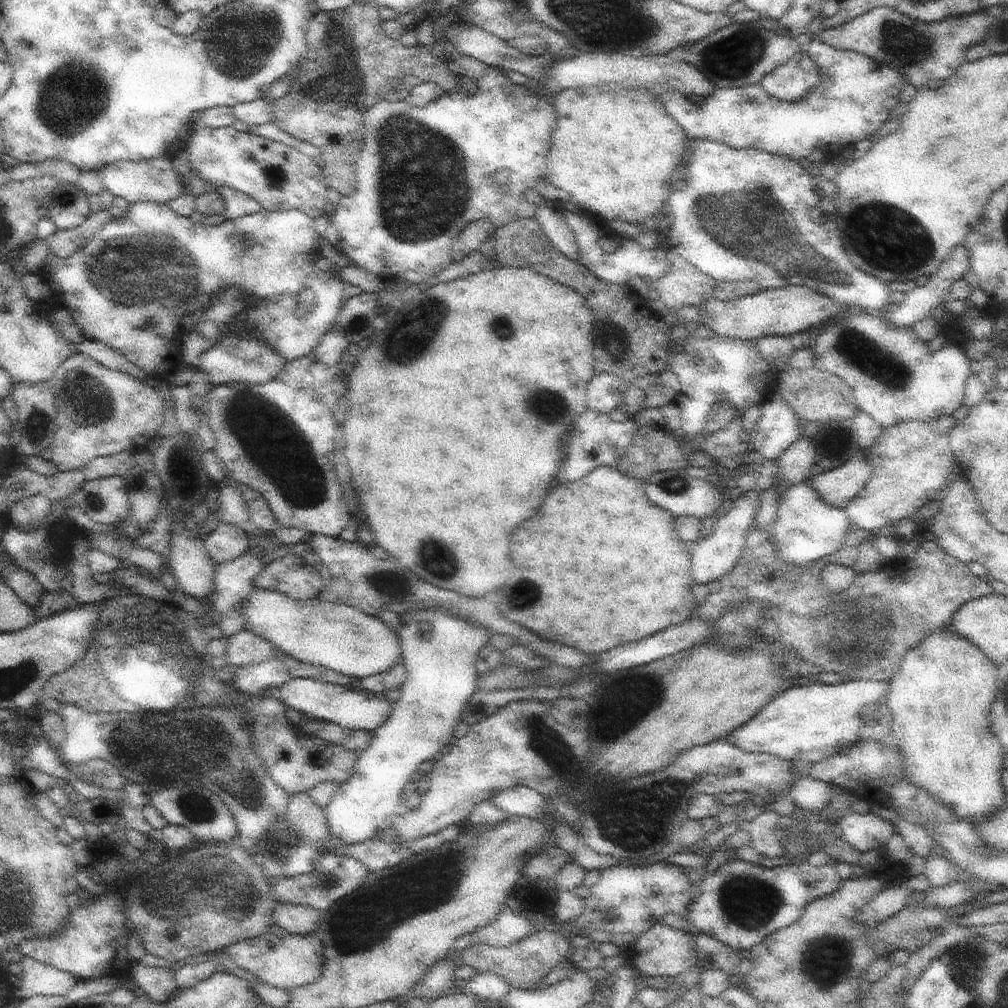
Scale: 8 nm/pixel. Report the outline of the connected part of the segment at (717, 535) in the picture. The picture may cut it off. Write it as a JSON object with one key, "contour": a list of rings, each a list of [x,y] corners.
{"contour":[[[761,489],[743,492],[740,499],[728,503],[727,507],[721,512],[715,524],[715,531],[691,546],[691,573],[696,584],[707,585],[714,580],[720,581],[723,576],[734,570],[739,561],[748,531],[757,517],[760,505]]]}

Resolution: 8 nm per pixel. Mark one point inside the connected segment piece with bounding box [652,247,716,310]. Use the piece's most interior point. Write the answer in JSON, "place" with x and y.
{"place":[684,284]}

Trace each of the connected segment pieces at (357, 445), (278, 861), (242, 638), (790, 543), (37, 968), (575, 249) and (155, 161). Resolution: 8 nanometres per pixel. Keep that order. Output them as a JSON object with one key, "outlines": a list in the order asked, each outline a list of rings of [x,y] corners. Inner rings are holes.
{"outlines":[[[[496,266],[445,283],[439,282],[403,303],[394,322],[386,324],[386,332],[382,330],[376,338],[370,338],[370,344],[363,350],[352,374],[346,378],[344,399],[348,400],[348,410],[344,422],[344,452],[352,472],[352,486],[368,514],[368,520],[364,516],[363,525],[372,532],[374,544],[382,546],[390,557],[399,560],[410,572],[440,588],[476,598],[494,594],[514,570],[514,560],[510,560],[512,530],[540,510],[554,476],[563,466],[566,452],[562,444],[565,447],[570,430],[588,407],[587,388],[595,375],[592,329],[593,314],[586,298],[572,287],[530,267]]],[[[296,793],[291,797],[289,809],[285,817],[279,817],[271,834],[268,832],[264,840],[249,850],[251,857],[270,876],[294,876],[310,874],[325,850],[327,842],[332,838],[324,809],[308,793]]],[[[246,628],[227,639],[228,666],[234,669],[252,663],[258,664],[276,656],[276,649],[272,644]]],[[[810,480],[784,489],[779,496],[779,512],[770,529],[772,543],[786,562],[807,565],[809,562],[834,554],[844,542],[851,520],[841,509],[827,502]]],[[[23,956],[21,964],[23,980],[19,988],[23,994],[65,993],[79,981],[73,974],[61,971],[52,965],[45,965],[30,957]]],[[[546,201],[544,205],[537,206],[534,217],[538,219],[547,237],[556,248],[569,259],[579,262],[580,249],[576,237],[560,214],[559,207],[550,201]]],[[[162,155],[147,161],[123,160],[102,166],[99,173],[105,188],[116,197],[127,199],[130,205],[140,201],[169,203],[185,191],[185,184],[180,181],[173,160],[170,155]]]]}

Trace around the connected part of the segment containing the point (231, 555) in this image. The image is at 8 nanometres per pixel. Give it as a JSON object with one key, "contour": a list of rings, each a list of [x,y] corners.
{"contour":[[[219,522],[211,531],[205,547],[218,565],[232,562],[250,550],[247,532],[236,525]]]}

